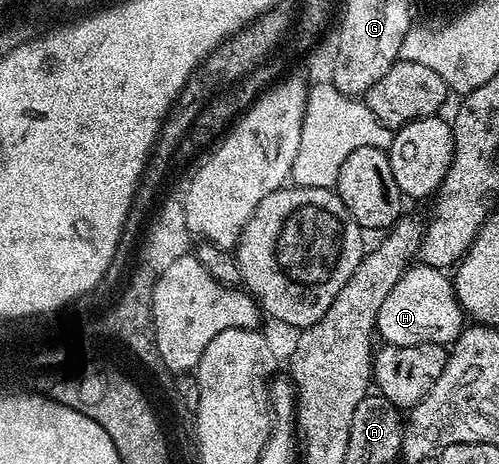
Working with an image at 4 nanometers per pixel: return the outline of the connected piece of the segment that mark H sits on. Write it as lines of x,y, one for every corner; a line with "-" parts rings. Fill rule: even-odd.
417,262
405,269
395,290
387,294
387,302
379,306
375,332
380,339
382,336
385,344
395,346
449,346
461,335
461,320
463,321
463,309
457,300
452,279
440,268
429,268
426,264

